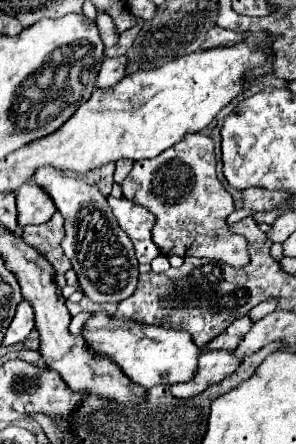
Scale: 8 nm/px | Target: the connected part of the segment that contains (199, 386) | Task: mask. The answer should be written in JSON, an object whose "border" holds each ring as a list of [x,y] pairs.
{"border":[[[226,350],[202,352],[198,358],[198,368],[196,368],[194,378],[190,382],[170,386],[170,396],[192,398],[192,396],[204,392],[208,386],[218,384],[220,380],[230,376],[238,368],[238,360],[232,354],[234,352],[226,352]]]}

